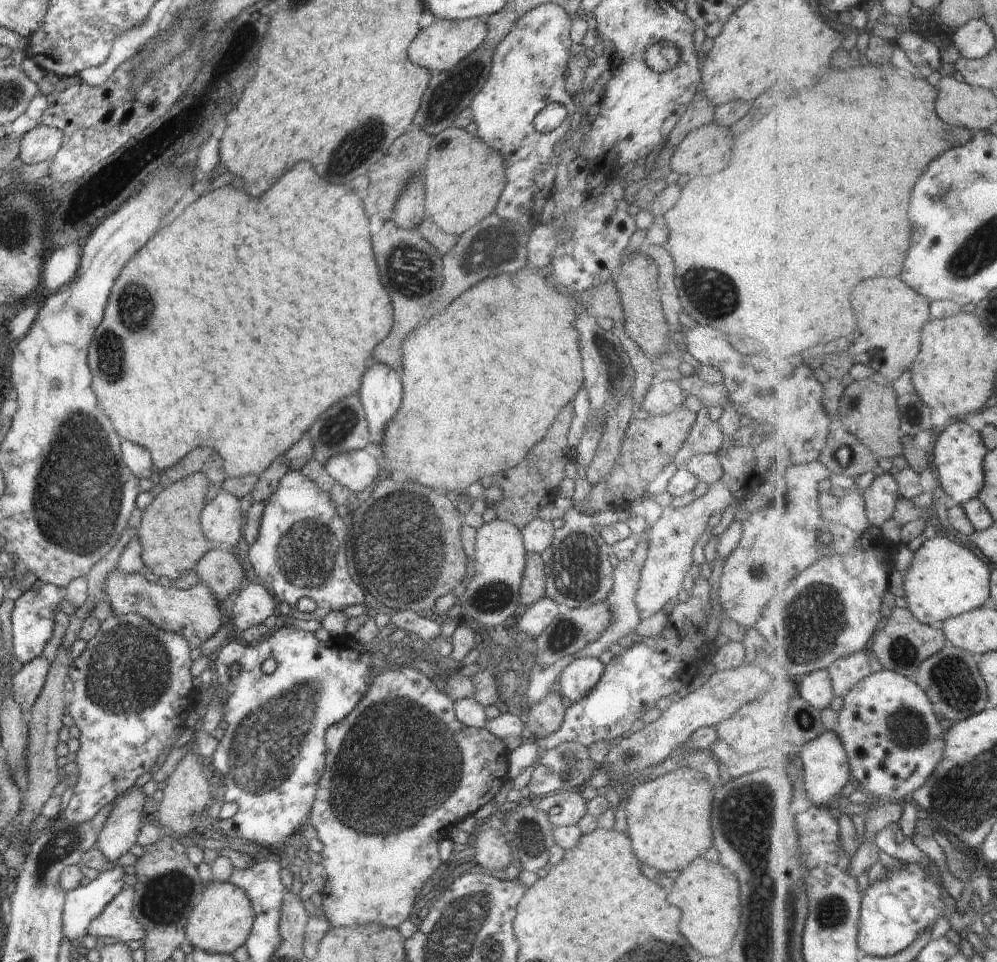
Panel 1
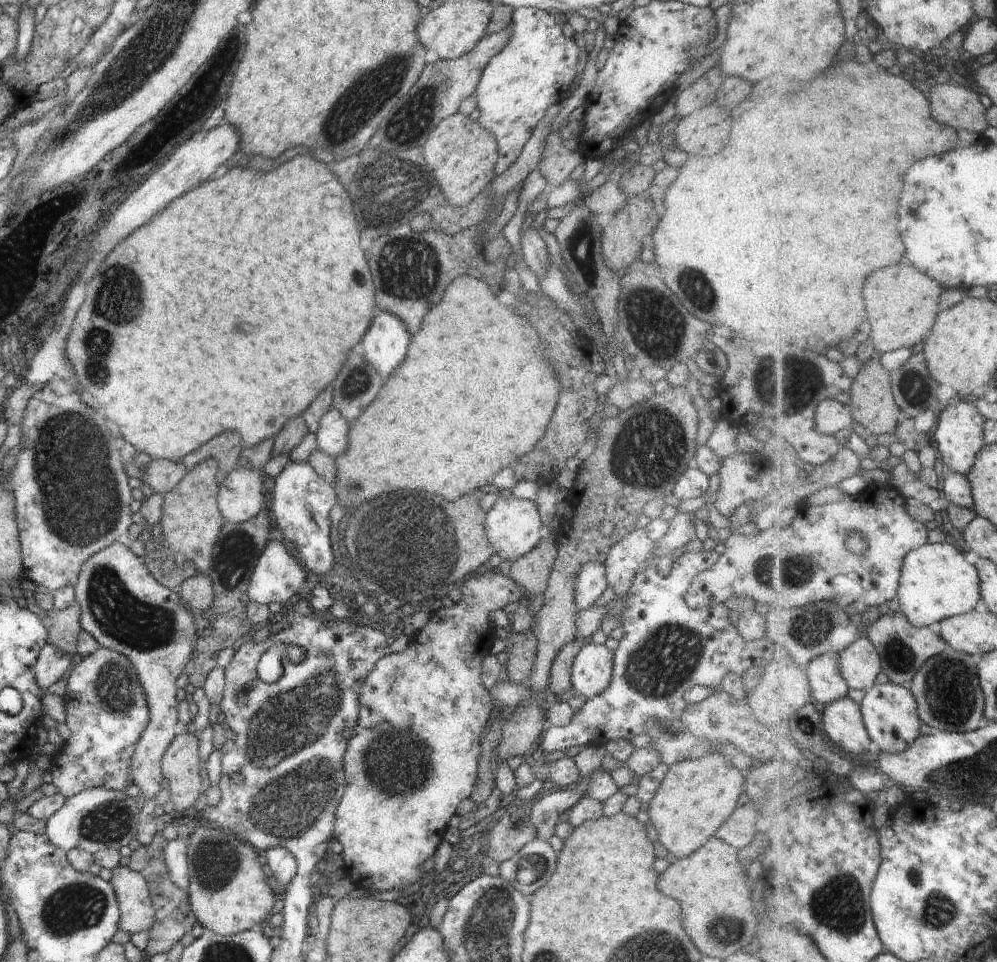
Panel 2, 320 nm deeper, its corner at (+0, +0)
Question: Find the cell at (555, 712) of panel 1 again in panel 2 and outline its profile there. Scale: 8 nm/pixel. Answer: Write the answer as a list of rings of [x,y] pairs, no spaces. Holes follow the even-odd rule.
[[[574,642],[564,646],[558,656],[554,658],[549,677],[549,690],[554,692],[559,698],[566,698],[572,693],[572,684],[570,684],[570,670],[576,654],[580,652],[580,642]]]

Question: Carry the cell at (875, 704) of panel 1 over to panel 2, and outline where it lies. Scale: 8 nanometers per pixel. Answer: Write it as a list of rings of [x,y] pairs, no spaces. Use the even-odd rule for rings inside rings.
[[[878,684],[865,692],[863,707],[864,722],[871,735],[874,750],[880,754],[902,754],[912,748],[921,737],[920,730],[925,721],[920,716],[919,700],[916,699],[910,686],[895,684]]]

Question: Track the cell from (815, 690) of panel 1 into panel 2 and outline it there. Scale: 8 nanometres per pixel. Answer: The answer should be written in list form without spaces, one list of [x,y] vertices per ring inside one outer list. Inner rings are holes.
[[[838,652],[816,658],[806,672],[814,701],[828,706],[848,696],[851,688],[842,674],[841,654]]]

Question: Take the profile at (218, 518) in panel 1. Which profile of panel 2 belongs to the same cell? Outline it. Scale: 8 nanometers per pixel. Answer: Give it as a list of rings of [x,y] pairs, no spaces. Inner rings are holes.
[[[234,468],[219,486],[217,506],[230,524],[253,520],[263,510],[261,474],[263,468]]]

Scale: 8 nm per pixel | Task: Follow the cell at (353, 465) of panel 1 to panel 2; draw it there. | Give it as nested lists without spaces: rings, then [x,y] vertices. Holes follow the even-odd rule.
[[[335,408],[324,414],[315,433],[317,446],[330,457],[345,453],[348,445],[349,424]]]

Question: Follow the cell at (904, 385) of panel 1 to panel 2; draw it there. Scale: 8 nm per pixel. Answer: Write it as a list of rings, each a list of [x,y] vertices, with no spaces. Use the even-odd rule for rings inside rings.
[[[924,351],[913,354],[892,373],[892,378],[897,404],[905,416],[916,420],[919,415],[936,409],[940,404],[938,390],[941,384],[931,376]]]

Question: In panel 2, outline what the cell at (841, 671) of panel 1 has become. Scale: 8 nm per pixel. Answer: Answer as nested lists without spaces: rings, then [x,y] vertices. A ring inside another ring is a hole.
[[[867,635],[844,650],[841,654],[841,666],[848,686],[865,692],[876,686],[876,680],[883,672],[880,652]]]

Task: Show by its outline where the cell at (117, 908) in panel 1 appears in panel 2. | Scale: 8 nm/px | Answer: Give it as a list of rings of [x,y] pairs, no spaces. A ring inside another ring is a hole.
[[[121,865],[114,868],[112,873],[109,884],[113,887],[119,905],[119,930],[131,935],[151,930],[155,925],[155,912],[145,879]]]

